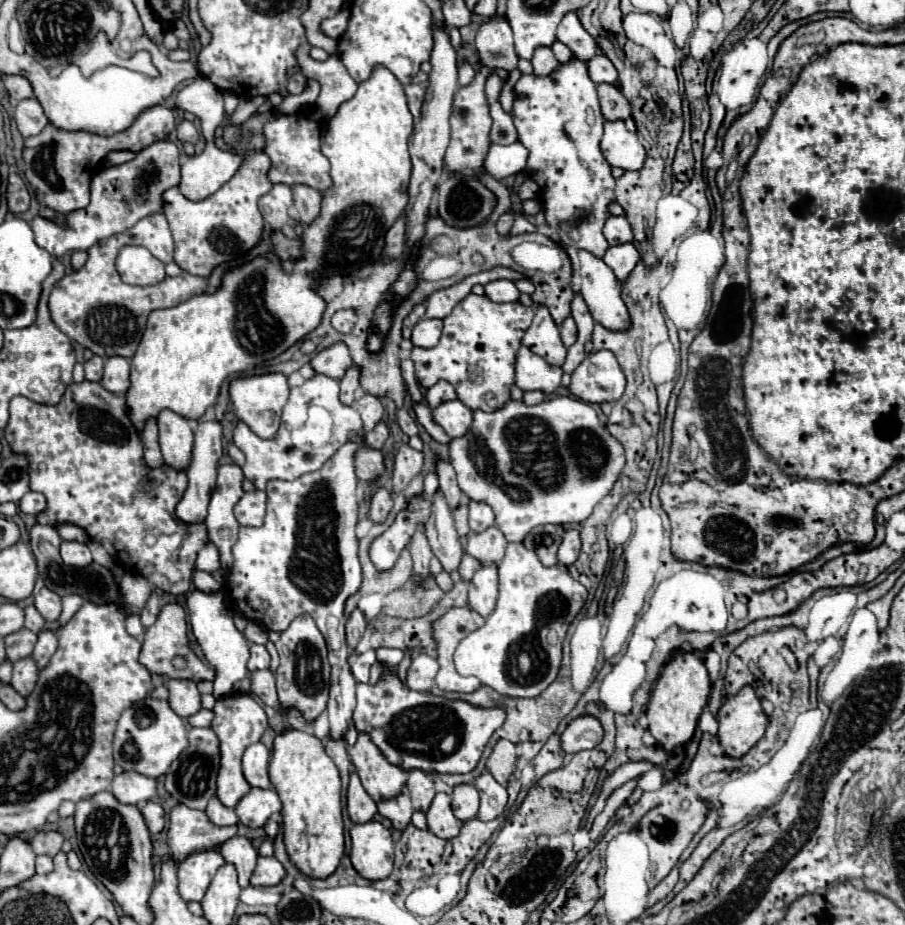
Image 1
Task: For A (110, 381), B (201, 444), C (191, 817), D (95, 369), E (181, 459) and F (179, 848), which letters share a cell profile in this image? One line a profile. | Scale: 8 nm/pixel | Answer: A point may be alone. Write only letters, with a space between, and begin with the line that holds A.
A
B
C F
D
E

